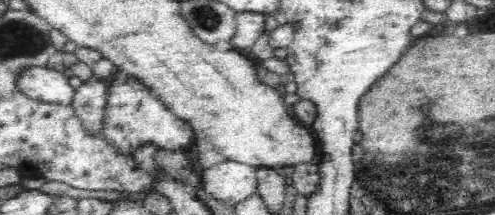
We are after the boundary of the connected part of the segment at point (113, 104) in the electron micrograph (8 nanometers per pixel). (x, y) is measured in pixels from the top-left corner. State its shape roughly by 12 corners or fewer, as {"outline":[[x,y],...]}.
{"outline":[[140,78],[105,79],[101,134],[118,154],[193,149],[192,126]]}

